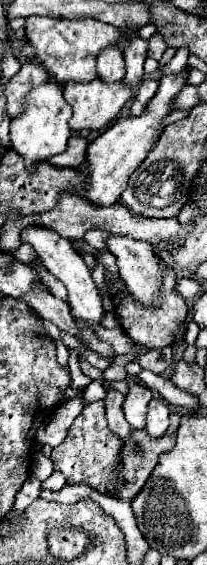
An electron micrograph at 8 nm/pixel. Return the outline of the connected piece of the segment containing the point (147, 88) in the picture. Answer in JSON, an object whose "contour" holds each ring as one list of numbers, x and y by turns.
{"contour":[[144,80,144,82,140,84,140,88,138,88,136,96,134,96,132,108,130,108,132,116,140,116,140,114,146,110,146,106,148,106,148,102,152,100,152,96,156,94,156,90,158,90,158,82,156,82,156,80]]}

